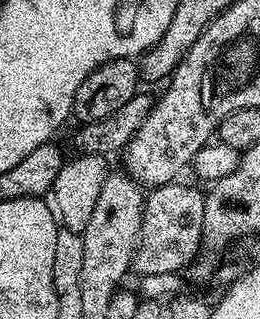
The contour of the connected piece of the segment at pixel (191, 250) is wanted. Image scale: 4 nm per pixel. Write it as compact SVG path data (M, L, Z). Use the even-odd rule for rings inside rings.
M173 181L170 183L163 183L161 187L151 188L147 192L146 198L144 200L144 216L142 217L142 225L140 226L140 236L136 238L136 251L132 254L132 271L137 276L143 277L146 275L157 275L158 273L180 273L183 272L183 267L191 268L195 259L199 256L201 252L201 227L204 224L204 211L205 211L205 194L202 191L198 191L194 187L187 187L186 184L180 183L181 181Z

